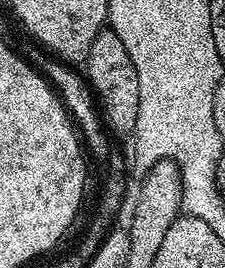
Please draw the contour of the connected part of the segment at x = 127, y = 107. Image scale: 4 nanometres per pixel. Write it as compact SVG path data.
M104 28L91 43L91 51L83 62L83 76L97 103L97 108L110 134L128 138L135 134L135 123L139 119L139 75L135 75L135 63L123 47L123 39L111 28Z

